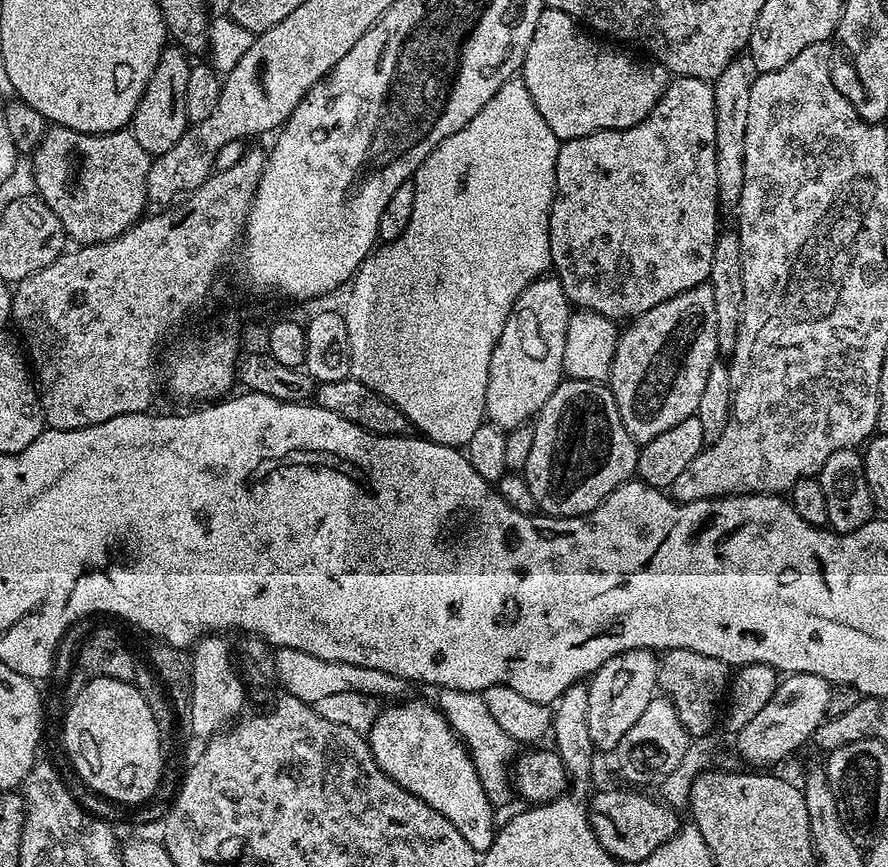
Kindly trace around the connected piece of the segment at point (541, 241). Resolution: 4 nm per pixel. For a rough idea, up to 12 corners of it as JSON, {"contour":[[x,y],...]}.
{"contour":[[513,78],[350,281],[351,375],[467,446],[551,269],[561,141]]}

